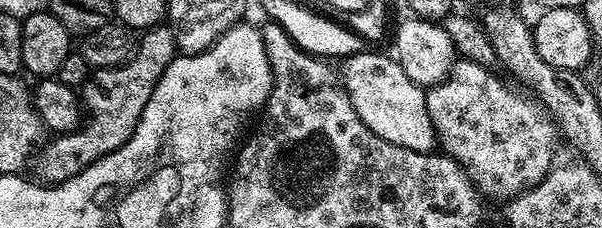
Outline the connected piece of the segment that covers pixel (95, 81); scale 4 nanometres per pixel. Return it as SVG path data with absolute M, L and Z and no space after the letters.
M159 24L141 35L132 57L122 65L95 69L80 87L80 102L85 113L86 110L90 113L90 119L87 122L85 119L84 125L73 134L55 137L55 142L47 141L41 147L41 177L50 184L63 182L91 166L96 160L119 150L132 136L160 76L175 56L176 47L169 25Z

